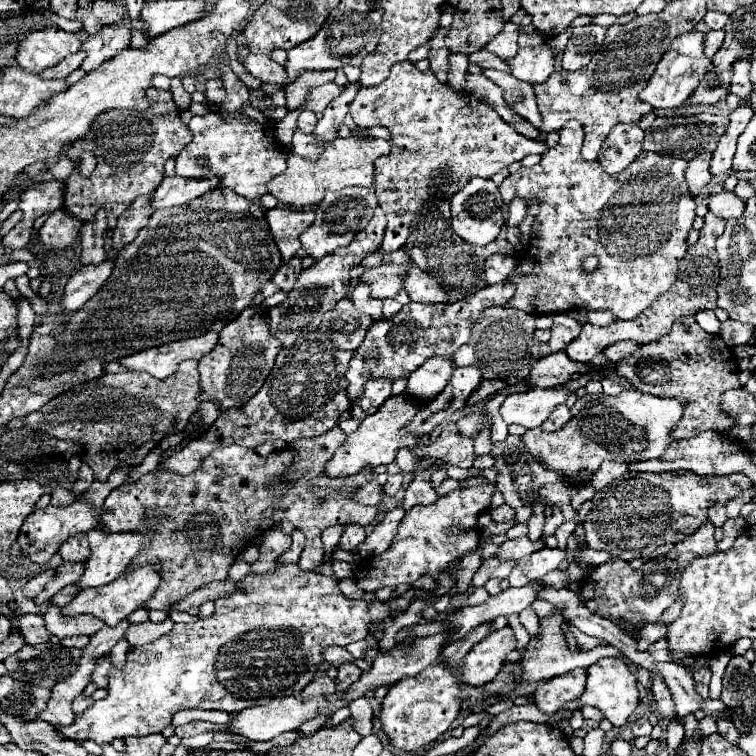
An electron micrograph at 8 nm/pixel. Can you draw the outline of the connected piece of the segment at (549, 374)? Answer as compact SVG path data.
M558 351L558 353L550 353L542 359L538 359L536 363L532 363L530 369L530 377L534 381L536 387L556 387L562 385L566 381L572 379L572 375L588 375L590 373L590 365L586 363L574 363L566 351Z

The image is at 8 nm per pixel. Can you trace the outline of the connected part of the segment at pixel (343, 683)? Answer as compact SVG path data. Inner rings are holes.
M342 663L338 667L338 677L336 677L336 685L338 691L346 691L354 681L358 681L362 675L362 669L356 663Z

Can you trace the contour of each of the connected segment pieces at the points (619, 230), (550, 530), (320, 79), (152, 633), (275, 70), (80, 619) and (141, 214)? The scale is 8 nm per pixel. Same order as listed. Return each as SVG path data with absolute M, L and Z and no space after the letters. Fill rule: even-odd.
M568 121L560 131L560 141L556 147L550 147L544 155L542 155L542 161L534 167L522 167L518 173L510 173L502 185L498 187L500 189L500 195L502 195L502 201L508 205L512 203L514 197L518 199L524 199L528 209L532 207L532 201L538 203L538 215L534 217L532 221L532 227L530 227L530 243L526 249L522 249L518 255L516 255L516 267L512 269L512 273L506 277L508 283L512 283L516 287L516 293L514 297L506 303L506 307L514 307L514 309L522 309L526 313L566 313L566 311L574 311L574 309L588 309L588 311L612 311L616 317L620 319L634 319L638 317L646 307L650 307L650 303L654 303L654 299L662 293L666 293L676 277L678 277L678 261L686 255L686 239L688 239L688 231L692 229L692 221L696 217L694 209L696 209L696 201L694 197L688 193L688 187L686 187L686 179L684 179L684 171L686 171L686 161L684 159L676 159L676 157L670 157L670 155L658 155L658 153L646 153L642 151L642 155L638 155L638 159L622 173L618 173L618 177L612 177L608 175L598 161L584 161L582 155L580 155L580 149L582 149L582 141L584 141L584 131L582 131L582 125L578 121ZM590 255L596 255L598 257L598 269L594 271L584 271L582 263L586 257Z
M552 507L552 515L546 519L546 525L544 525L544 535L554 535L554 531L562 525L562 513L558 507Z
M306 71L306 73L302 73L294 83L284 87L284 91L286 91L286 107L290 111L298 109L308 99L308 93L314 87L320 87L324 83L334 81L334 75L336 75L334 71Z
M168 617L164 619L162 623L152 623L152 621L146 621L146 623L140 623L140 625L130 625L128 629L128 643L130 647L140 647L140 645L146 645L146 643L152 643L164 635L168 635L174 627L174 621Z
M248 55L246 61L244 61L246 69L256 77L260 79L262 83L276 83L276 85L284 85L288 75L286 75L286 69L282 65L278 65L276 61L264 57L264 55Z
M50 603L48 611L44 613L44 623L50 635L64 639L72 635L94 635L98 629L104 627L102 619L94 615L62 615L62 607Z
M142 195L138 197L120 217L118 217L118 225L112 231L112 249L118 253L122 251L122 247L126 247L128 243L134 241L134 235L138 235L138 231L142 227L146 227L152 209L150 209L150 197L152 195Z

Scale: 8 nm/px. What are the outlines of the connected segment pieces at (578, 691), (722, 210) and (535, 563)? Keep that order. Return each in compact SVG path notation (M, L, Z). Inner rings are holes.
M574 669L570 673L564 673L560 677L556 677L558 683L540 683L536 693L534 693L534 701L536 707L542 713L556 713L564 707L566 701L576 699L584 693L584 685L586 685L586 671L584 669Z
M720 191L712 197L708 197L708 207L714 215L722 217L722 219L734 219L740 217L744 211L744 201L736 195L736 193L728 193L728 191Z
M544 547L542 551L534 551L534 555L522 557L516 565L528 579L540 581L550 571L562 567L564 561L566 561L566 551L562 551L558 547L554 547L554 549Z

